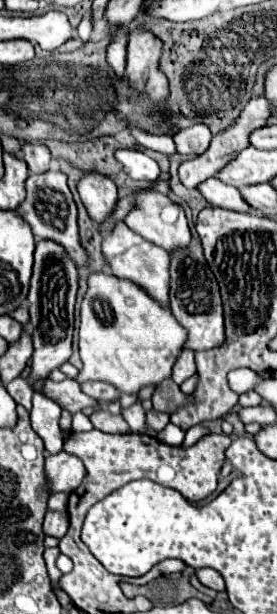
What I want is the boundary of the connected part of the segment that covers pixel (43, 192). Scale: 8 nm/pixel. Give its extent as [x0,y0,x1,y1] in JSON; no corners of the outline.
[17,171,89,267]

